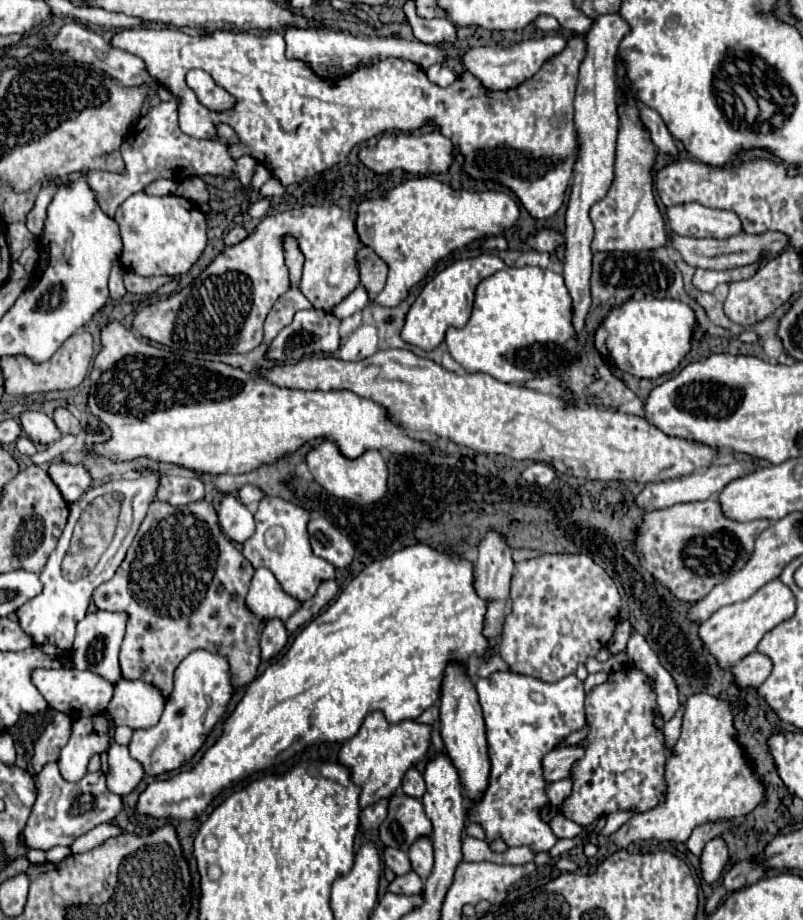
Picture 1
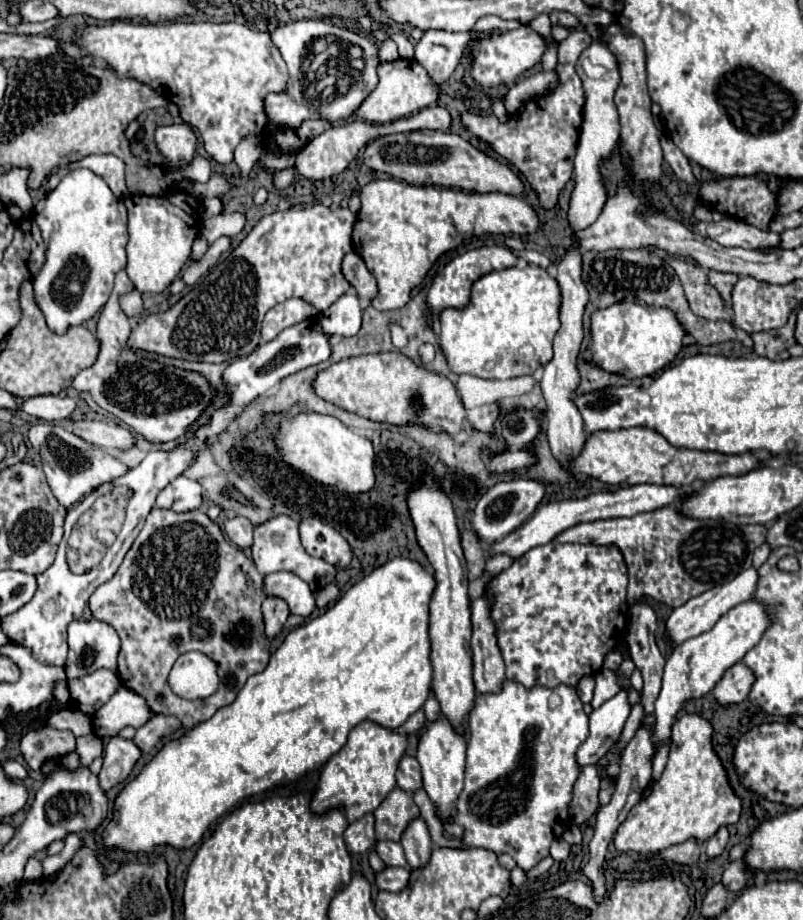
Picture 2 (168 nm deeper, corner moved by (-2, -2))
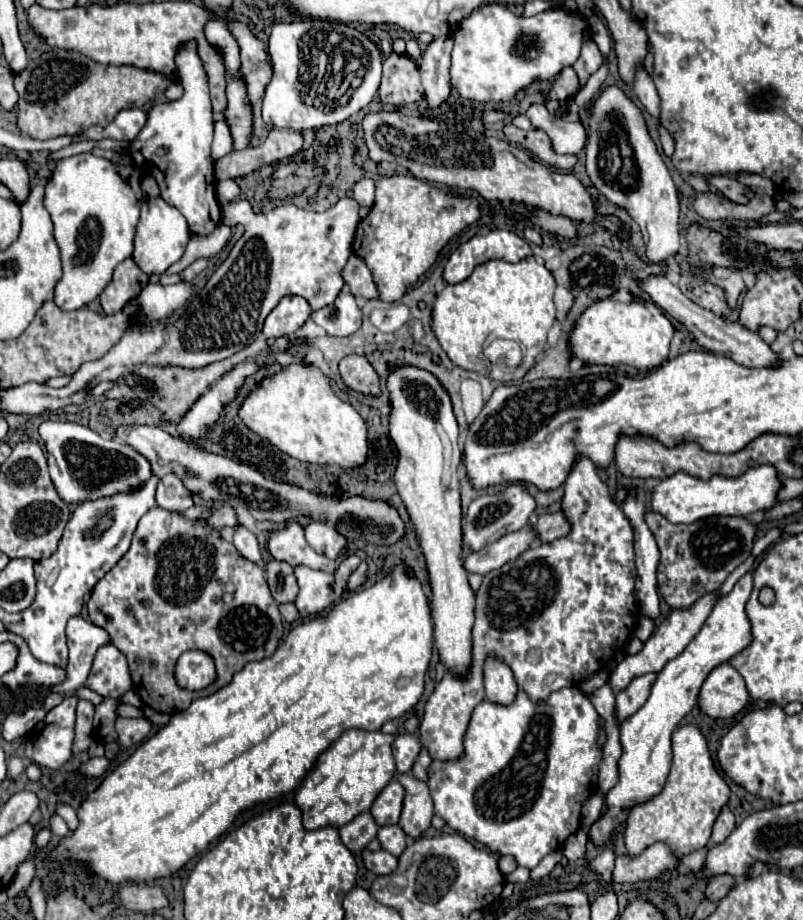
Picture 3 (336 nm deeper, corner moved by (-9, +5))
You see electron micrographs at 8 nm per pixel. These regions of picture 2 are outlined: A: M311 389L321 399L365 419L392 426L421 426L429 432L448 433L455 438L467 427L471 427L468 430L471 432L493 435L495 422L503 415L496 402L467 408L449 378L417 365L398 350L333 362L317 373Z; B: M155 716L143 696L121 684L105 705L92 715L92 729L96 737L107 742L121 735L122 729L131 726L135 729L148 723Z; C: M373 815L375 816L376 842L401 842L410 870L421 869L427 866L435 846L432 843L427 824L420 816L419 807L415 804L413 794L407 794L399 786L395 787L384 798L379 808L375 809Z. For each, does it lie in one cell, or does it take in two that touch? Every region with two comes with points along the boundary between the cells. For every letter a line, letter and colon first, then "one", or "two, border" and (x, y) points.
A: one
B: one
C: two, border (419, 815), (406, 827), (400, 837), (401, 841)

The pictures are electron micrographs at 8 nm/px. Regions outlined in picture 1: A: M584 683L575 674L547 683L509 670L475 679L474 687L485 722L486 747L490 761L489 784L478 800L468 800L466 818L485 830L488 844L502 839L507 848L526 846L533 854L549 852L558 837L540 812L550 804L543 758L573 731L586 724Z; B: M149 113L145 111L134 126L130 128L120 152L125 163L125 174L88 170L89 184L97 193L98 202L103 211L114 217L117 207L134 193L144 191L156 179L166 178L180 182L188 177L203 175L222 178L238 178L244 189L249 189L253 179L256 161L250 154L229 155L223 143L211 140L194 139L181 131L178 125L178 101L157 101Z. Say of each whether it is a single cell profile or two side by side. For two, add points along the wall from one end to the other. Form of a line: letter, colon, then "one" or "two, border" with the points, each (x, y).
A: one
B: one

